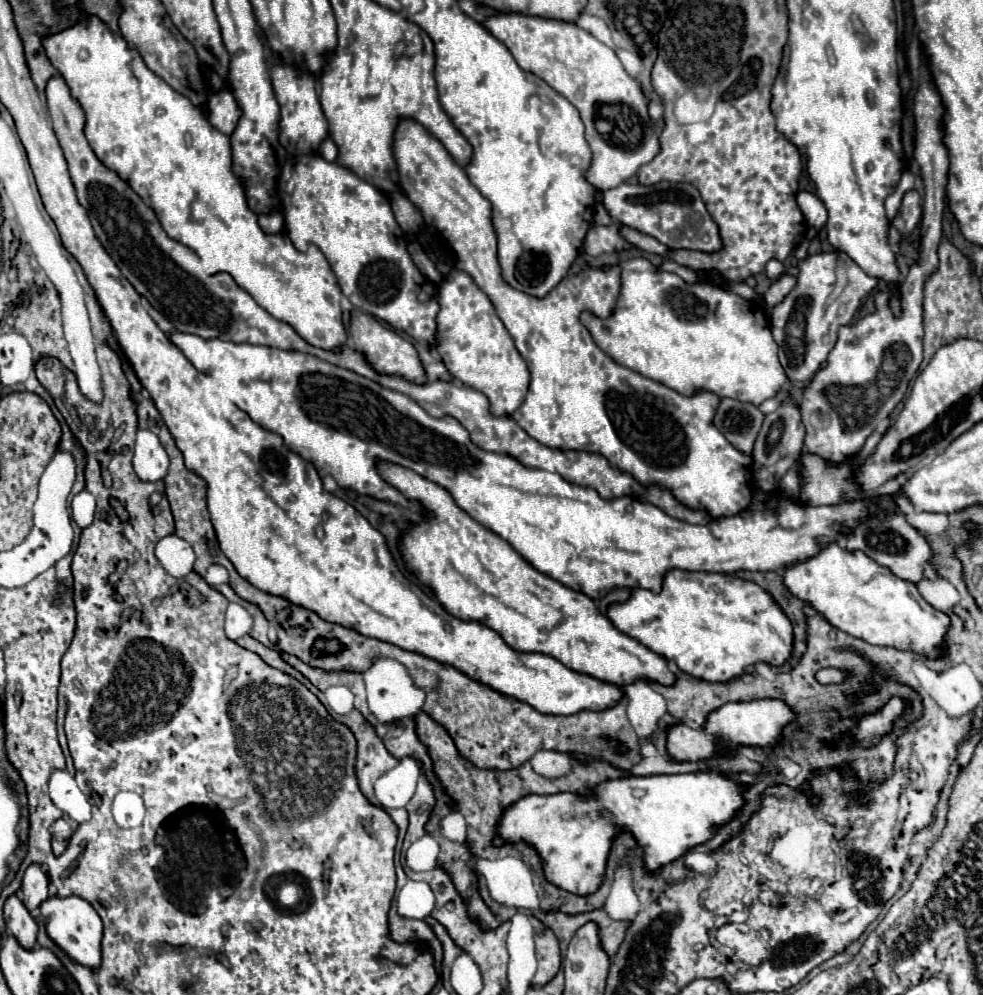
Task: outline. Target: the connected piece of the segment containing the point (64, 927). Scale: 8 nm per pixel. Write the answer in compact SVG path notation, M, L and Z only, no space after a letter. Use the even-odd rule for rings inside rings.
M50 896L40 904L42 916L46 916L48 936L78 964L88 968L100 966L100 940L102 940L102 920L98 912L78 896Z

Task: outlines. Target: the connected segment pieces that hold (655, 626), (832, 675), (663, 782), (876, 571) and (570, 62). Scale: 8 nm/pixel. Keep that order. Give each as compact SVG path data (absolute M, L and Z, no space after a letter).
M670 570L664 576L660 594L636 590L626 602L610 604L608 618L624 634L642 642L666 660L672 660L682 672L706 682L734 680L734 676L742 676L742 672L756 662L782 664L792 650L792 626L782 608L754 582L746 582L730 574Z
M824 668L822 672L818 672L818 680L822 684L832 684L832 682L842 682L844 680L844 672L842 670L834 670L834 668Z
M716 772L628 776L600 784L596 788L596 796L590 796L586 800L574 800L574 796L566 794L524 796L522 800L518 800L518 804L510 806L502 814L502 836L506 836L506 840L530 840L530 844L534 844L534 848L538 848L538 854L542 856L548 882L584 896L586 892L594 892L594 888L600 886L606 868L606 856L610 850L610 838L618 832L618 828L624 828L636 836L646 854L646 868L650 872L656 872L664 864L680 858L686 850L706 842L714 834L716 826L726 824L742 806L740 792L742 786L738 782Z
M830 542L824 548L820 548L820 552L816 556L786 566L784 572L782 572L782 580L784 580L784 586L796 598L808 602L834 628L840 628L840 630L856 636L856 638L862 638L868 644L894 646L894 648L910 648L910 650L922 652L924 656L930 656L930 658L940 656L940 650L936 646L940 644L942 636L946 634L950 618L944 612L934 610L920 596L920 592L916 590L916 586L912 582L898 578L894 572L890 572L890 568L880 566L878 562L874 562L872 558L868 558L860 550L850 552L850 550L842 548L838 542Z
M496 14L484 26L512 52L522 70L546 80L548 86L578 108L586 126L586 140L592 148L592 164L586 178L596 190L616 188L656 156L658 126L648 116L638 82L626 74L612 48L596 40L590 32L562 20Z

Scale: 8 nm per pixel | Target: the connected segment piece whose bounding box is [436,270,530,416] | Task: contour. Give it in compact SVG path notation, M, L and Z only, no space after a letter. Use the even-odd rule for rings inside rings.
M450 270L448 280L438 290L438 344L446 368L456 380L472 386L490 400L490 412L494 416L512 414L526 398L530 386L530 372L504 324L496 316L488 296L474 284L472 276L462 270Z

